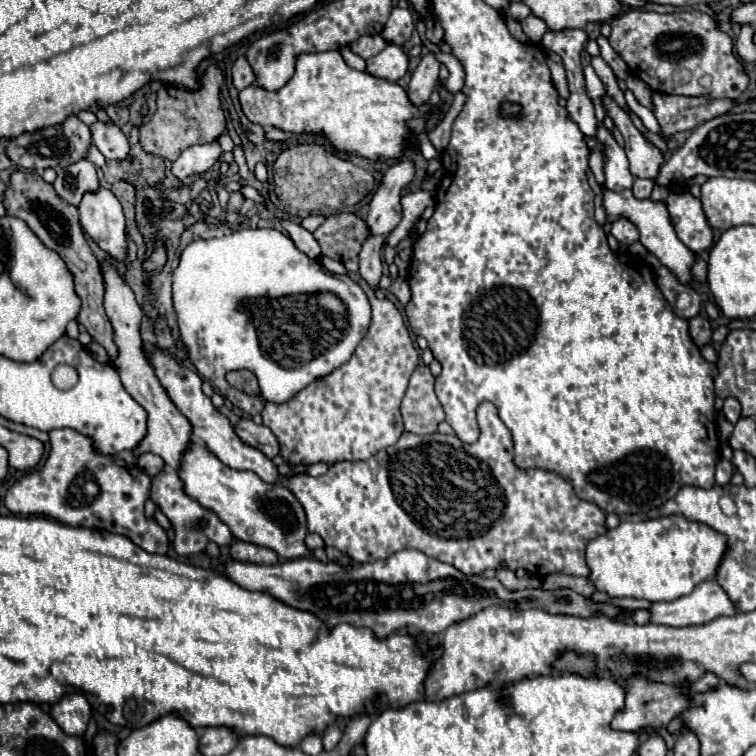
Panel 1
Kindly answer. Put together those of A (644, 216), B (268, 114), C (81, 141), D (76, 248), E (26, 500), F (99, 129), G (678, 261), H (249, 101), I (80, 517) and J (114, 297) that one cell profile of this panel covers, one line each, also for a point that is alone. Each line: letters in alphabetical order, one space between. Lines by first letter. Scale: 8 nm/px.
A G
B H
C
D
E I
F
J

